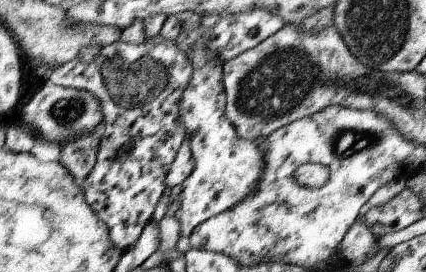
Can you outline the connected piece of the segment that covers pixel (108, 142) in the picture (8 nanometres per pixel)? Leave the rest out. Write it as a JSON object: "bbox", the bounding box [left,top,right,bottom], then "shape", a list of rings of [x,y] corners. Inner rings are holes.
{"bbox":[47,33,193,253],"shape":[[[161,33],[153,39],[145,39],[141,45],[120,40],[105,43],[95,61],[84,63],[75,59],[57,67],[47,77],[55,85],[89,91],[101,103],[105,129],[101,135],[96,165],[79,184],[90,210],[107,225],[109,239],[115,249],[123,253],[132,248],[144,227],[152,221],[157,202],[167,188],[165,177],[169,175],[169,169],[188,133],[179,121],[179,101],[185,87],[191,83],[191,77],[193,65],[185,51],[173,41],[161,37]]]}

